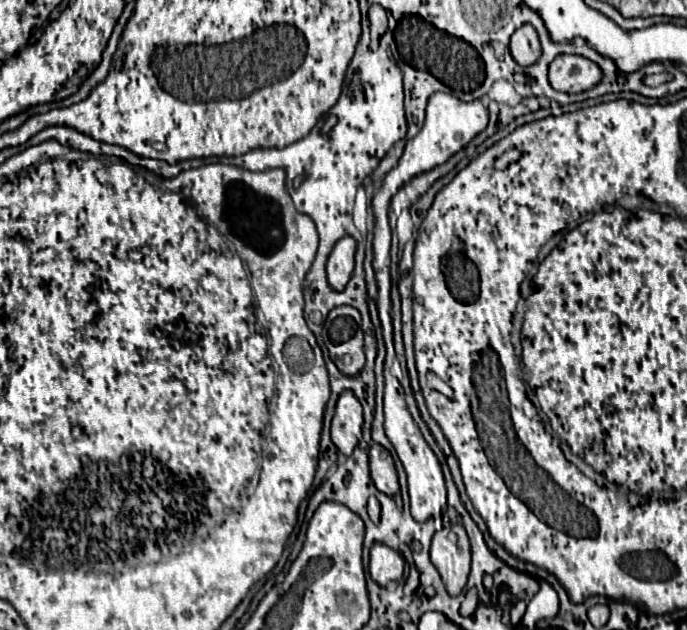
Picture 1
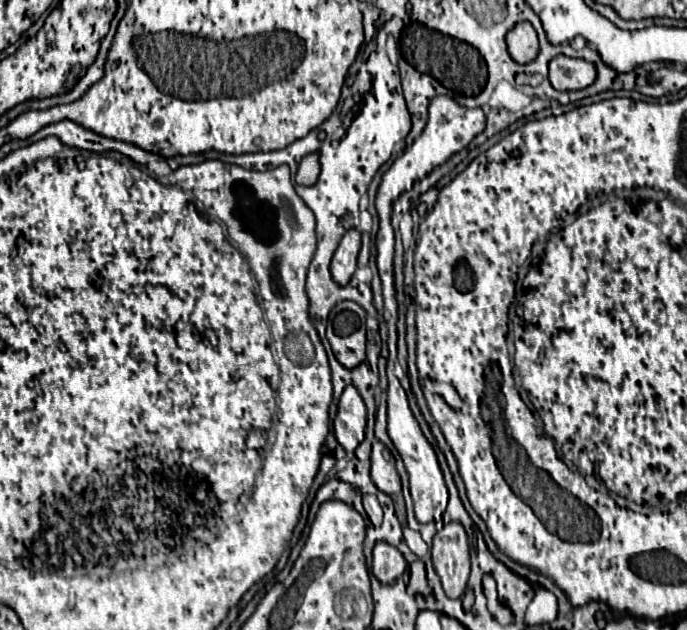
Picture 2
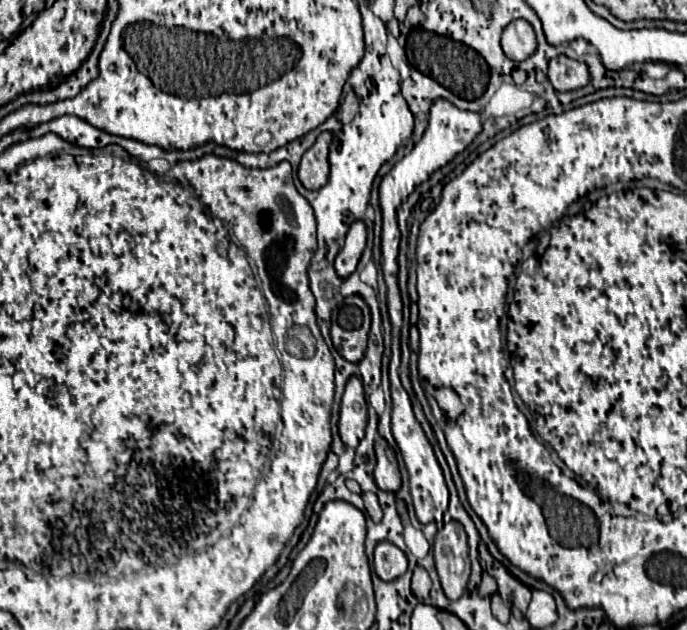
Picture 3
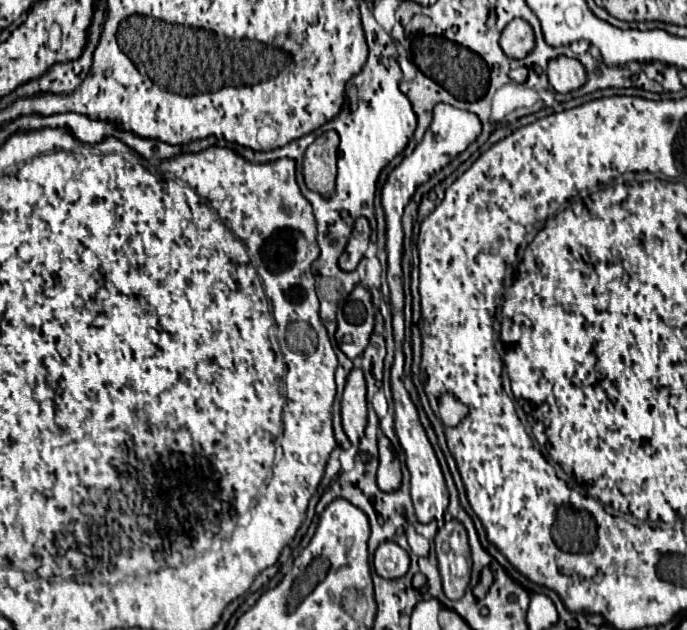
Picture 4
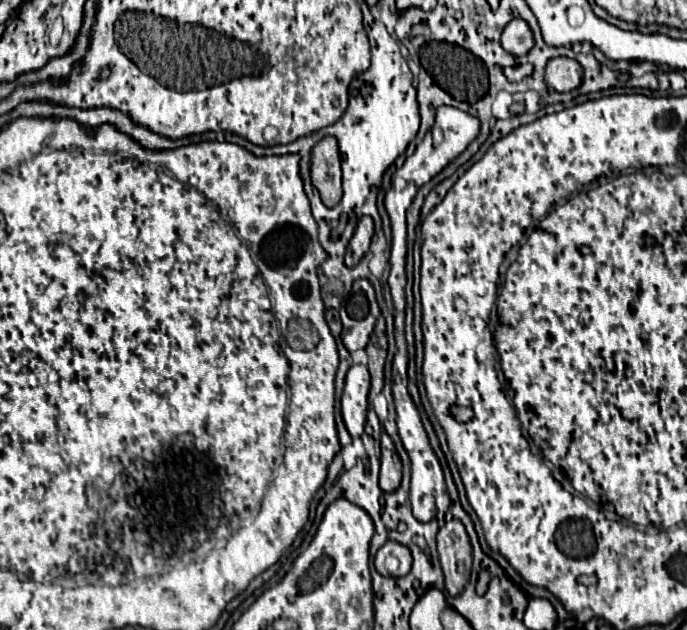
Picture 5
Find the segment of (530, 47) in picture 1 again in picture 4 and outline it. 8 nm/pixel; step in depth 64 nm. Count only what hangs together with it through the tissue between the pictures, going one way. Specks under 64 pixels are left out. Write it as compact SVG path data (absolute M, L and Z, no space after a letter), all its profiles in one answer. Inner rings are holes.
M514 18L502 32L500 46L510 58L524 58L534 48L534 32L532 26L522 20Z

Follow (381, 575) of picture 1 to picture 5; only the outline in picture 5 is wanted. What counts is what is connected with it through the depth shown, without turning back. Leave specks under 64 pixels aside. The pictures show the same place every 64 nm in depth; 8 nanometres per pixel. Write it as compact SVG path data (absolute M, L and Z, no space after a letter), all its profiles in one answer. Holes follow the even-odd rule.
M388 540L376 554L374 566L382 576L406 576L412 566L410 548L396 540Z

